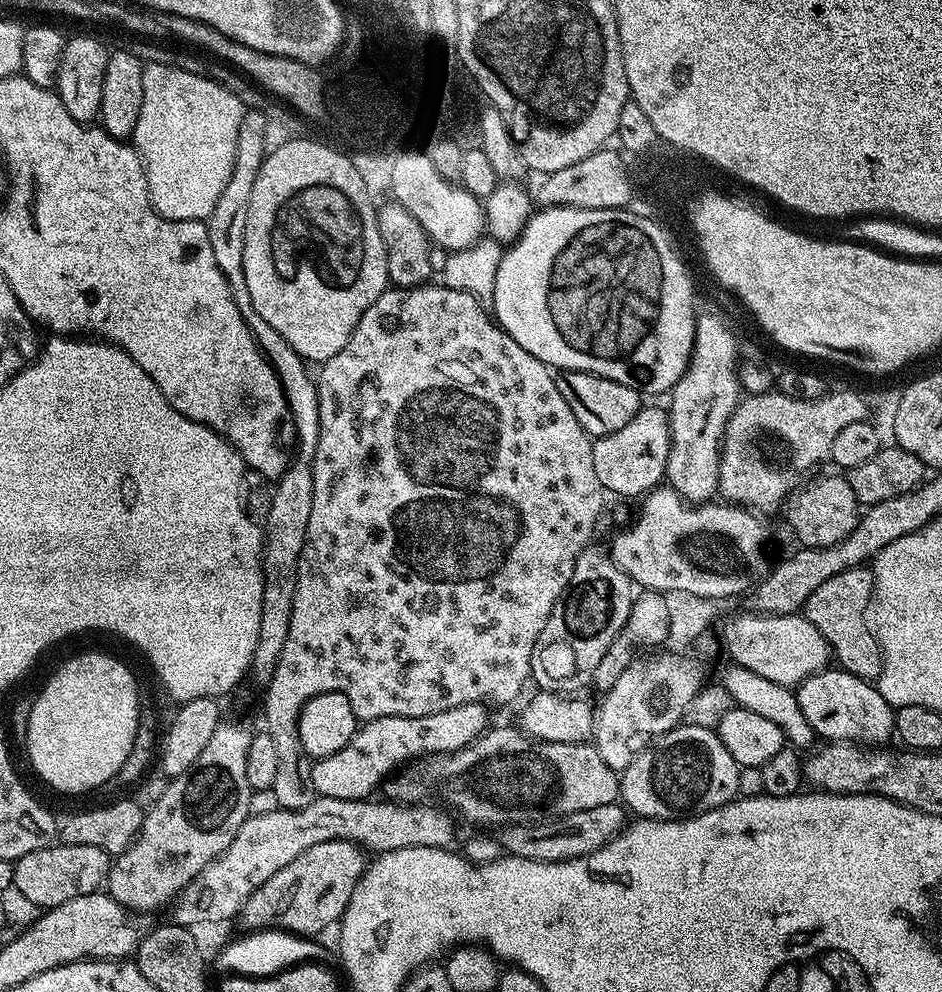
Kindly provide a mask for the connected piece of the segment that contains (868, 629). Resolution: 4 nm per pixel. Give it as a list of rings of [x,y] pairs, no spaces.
[[[868,566],[847,568],[842,574],[822,582],[814,594],[804,604],[802,614],[826,638],[835,663],[845,672],[854,674],[863,680],[879,681],[884,659],[880,653],[880,643],[876,640],[873,625],[870,623],[870,609],[874,604],[876,583],[872,569]]]

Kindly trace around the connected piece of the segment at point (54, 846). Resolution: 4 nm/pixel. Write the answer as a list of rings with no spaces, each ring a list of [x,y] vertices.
[[[53,842],[47,848],[30,850],[22,858],[14,861],[14,882],[12,886],[22,890],[23,896],[30,898],[37,909],[47,910],[54,906],[62,906],[62,902],[71,902],[73,898],[82,898],[86,894],[94,894],[105,887],[108,871],[112,869],[113,857],[98,846],[74,846],[61,842]]]

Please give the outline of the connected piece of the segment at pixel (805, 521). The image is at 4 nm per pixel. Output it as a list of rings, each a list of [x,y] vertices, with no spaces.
[[[843,475],[824,476],[821,480],[813,479],[812,485],[801,487],[792,493],[783,505],[782,513],[788,519],[788,524],[792,527],[794,535],[800,539],[799,543],[806,548],[835,548],[838,542],[842,542],[856,529],[862,515],[862,506],[856,501],[854,490],[850,490],[850,482]]]

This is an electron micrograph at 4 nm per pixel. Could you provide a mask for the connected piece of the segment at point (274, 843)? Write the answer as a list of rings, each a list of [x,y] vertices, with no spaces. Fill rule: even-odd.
[[[317,796],[310,806],[278,807],[266,814],[249,815],[242,822],[234,842],[230,842],[217,860],[207,864],[202,874],[180,891],[174,901],[175,923],[196,930],[199,924],[235,921],[254,890],[278,874],[282,866],[294,862],[298,854],[310,850],[310,846],[318,846],[318,842],[351,840],[372,854],[418,846],[451,849],[455,845],[452,843],[456,840],[457,821],[451,811],[435,808],[437,805],[432,802],[397,804],[386,798],[376,799],[343,800]]]

